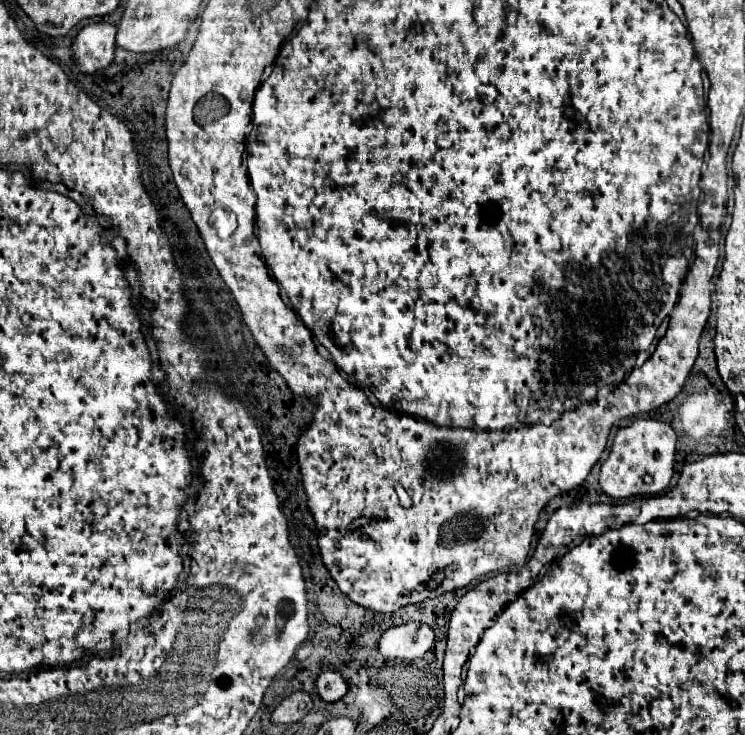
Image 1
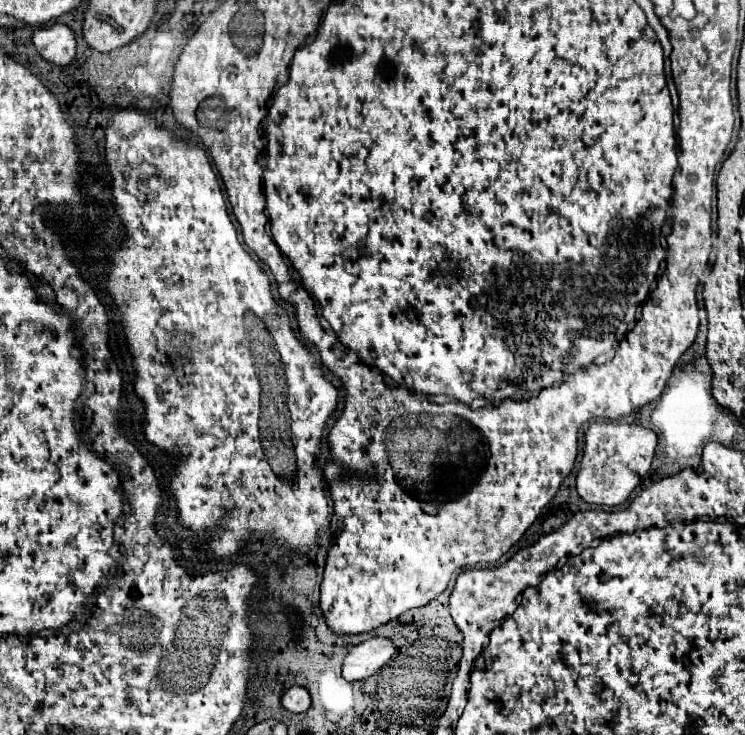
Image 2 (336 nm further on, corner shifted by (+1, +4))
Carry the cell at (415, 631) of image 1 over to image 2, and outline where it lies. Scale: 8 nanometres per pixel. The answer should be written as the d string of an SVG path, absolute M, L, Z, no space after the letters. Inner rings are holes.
M373 637L355 645L343 663L343 677L347 681L363 681L381 669L395 653L395 645L387 637Z

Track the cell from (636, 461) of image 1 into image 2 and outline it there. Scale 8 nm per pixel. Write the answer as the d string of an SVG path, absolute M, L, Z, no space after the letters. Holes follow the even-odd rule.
M595 421L585 433L585 453L577 475L579 495L593 505L621 505L651 469L659 435L641 425Z

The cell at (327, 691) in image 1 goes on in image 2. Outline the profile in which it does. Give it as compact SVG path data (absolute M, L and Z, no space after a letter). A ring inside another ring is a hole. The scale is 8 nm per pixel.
M295 685L281 697L281 703L293 713L305 713L311 707L311 695L307 693L307 689Z

